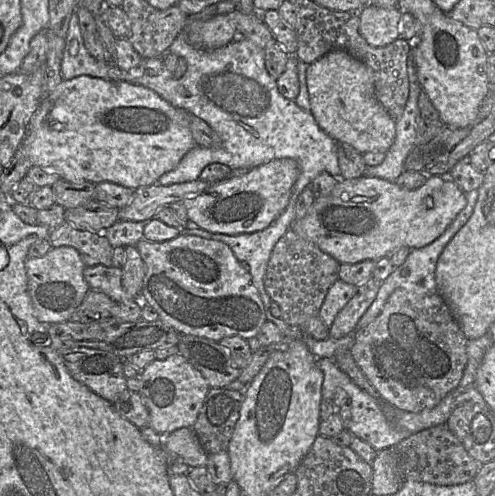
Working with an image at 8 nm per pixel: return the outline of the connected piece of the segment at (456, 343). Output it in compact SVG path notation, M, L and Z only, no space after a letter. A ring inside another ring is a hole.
M397 288L389 296L383 310L374 321L354 331L354 343L350 351L357 366L385 402L398 410L417 413L435 407L459 385L468 361L467 341L437 291L417 294Z

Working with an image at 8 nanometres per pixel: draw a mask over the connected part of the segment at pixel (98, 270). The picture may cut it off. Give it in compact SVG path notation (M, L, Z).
M96 265L86 267L83 273L91 290L103 292L115 302L133 300L122 286L122 268Z

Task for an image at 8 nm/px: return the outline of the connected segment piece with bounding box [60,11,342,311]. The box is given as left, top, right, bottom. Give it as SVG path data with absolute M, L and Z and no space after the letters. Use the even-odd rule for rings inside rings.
M74 11L71 18L70 18L68 33L67 33L67 36L65 38L65 47L64 47L64 50L63 50L63 57L62 57L62 61L61 61L60 72L61 72L61 76L62 76L63 80L70 80L70 79L76 78L78 76L87 75L87 76L91 76L91 77L106 79L106 80L109 80L109 81L126 81L126 82L129 82L129 83L142 85L146 88L149 88L149 89L155 91L161 98L166 100L172 106L179 108L179 109L183 109L185 111L188 111L189 113L191 113L191 114L195 115L196 117L202 119L214 131L216 131L220 135L220 137L222 139L221 147L219 147L219 148L206 148L206 147L203 147L203 146L200 146L200 145L196 145L181 159L179 164L173 170L163 174L158 179L157 183L159 185L170 185L170 184L178 184L178 183L195 181L195 180L199 179L200 174L203 171L203 169L207 165L212 164L212 163L225 164L229 168L231 168L232 170L236 170L236 169L253 169L253 168L258 167L260 165L266 164L266 163L268 163L272 160L282 159L282 158L292 158L292 159L297 161L297 163L300 167L300 174L299 174L298 179L296 180L296 182L293 186L293 190L292 190L292 194L291 194L291 197L290 197L289 204L286 207L286 209L281 213L281 215L271 225L269 225L264 230L253 232L253 233L244 233L244 234L238 234L238 235L231 236L231 235L226 235L226 234L212 233L212 232L209 232L209 231L206 231L204 229L199 228L194 223L189 223L189 222L187 223L187 228L180 228L181 234L195 235L195 236L200 236L200 237L203 237L203 238L215 239L215 240L219 240L219 241L227 244L231 248L234 255L236 256L236 258L240 262L246 262L248 264L249 272L252 276L253 284L255 285L255 287L257 288L257 290L260 294L260 297L261 297L261 300L263 302L265 310L269 311L270 305L273 303L273 301L271 300L270 296L268 295L268 293L265 289L264 277L265 277L265 274L266 274L266 270L267 270L267 266L268 266L270 256L272 254L272 251L273 251L276 243L291 228L291 226L293 225L293 223L296 219L296 203L297 203L299 195L302 193L304 188L309 186L312 183L312 181L322 172L327 172L330 175L337 177L339 179L342 178L342 177L341 177L341 169L340 169L339 164L338 164L338 152L337 152L337 143L336 143L337 141L332 139L328 134L326 134L323 130L321 130L321 128L318 126L318 124L317 124L317 122L316 122L316 120L315 120L315 118L314 118L314 116L312 115L311 112L307 112L307 111L301 109L296 104L296 102L294 100L286 99L279 92L276 80L273 79L269 75L269 73L266 69L266 66L265 66L265 48L262 48L262 47L256 45L255 43L253 43L252 41L250 41L249 39L247 39L243 36L237 36L229 44L227 44L223 47L217 48L217 49L212 49L212 50L196 49L196 48L192 47L186 41L184 34L181 33L175 39L175 41L172 43L172 45L169 47L169 49L163 53L163 57L147 58L147 59L143 58L138 66L136 66L136 67L134 67L130 70L124 71L124 70L121 70L116 64L109 64L107 62L97 61L94 57L92 57L90 55L90 53L86 49L85 44L84 44L83 34L82 34L82 31L81 31L81 28L80 28L79 20L78 20L78 14L77 14L76 11ZM166 53L167 54L172 53L172 54L175 54L175 55L180 56L180 57L185 59L186 64L187 64L187 70L186 70L186 73L184 74L184 76L176 79L176 78L174 78L173 74L167 70L167 68L164 64L164 56L166 55Z

